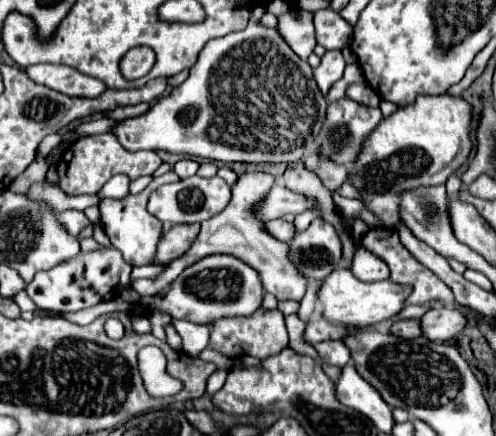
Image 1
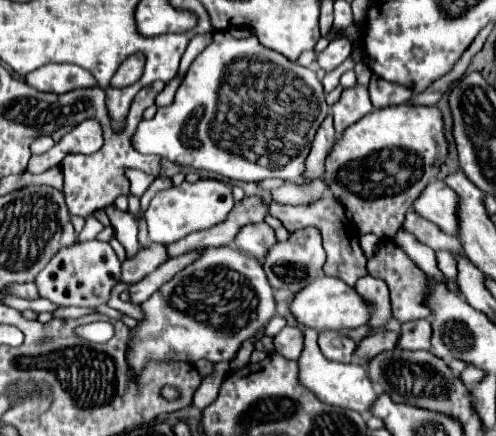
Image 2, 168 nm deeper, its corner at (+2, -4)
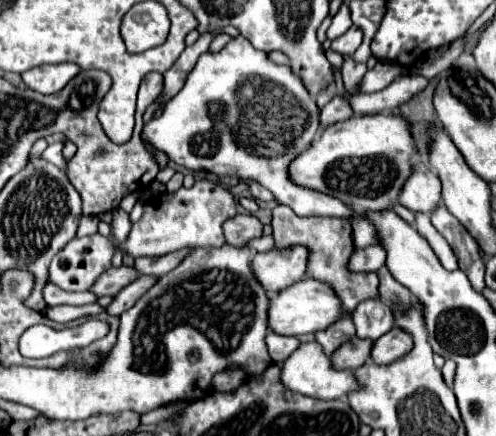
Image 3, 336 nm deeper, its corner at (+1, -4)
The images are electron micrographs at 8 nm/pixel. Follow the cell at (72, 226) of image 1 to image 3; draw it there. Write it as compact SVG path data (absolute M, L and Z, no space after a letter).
M90 216L90 218L82 218L80 220L80 226L78 226L78 232L76 236L88 236L88 234L94 234L96 232L96 226L98 226L98 218Z

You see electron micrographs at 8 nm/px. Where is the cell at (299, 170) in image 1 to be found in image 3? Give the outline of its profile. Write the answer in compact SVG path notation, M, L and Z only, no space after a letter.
M278 204L272 210L272 228L274 228L274 238L278 248L302 244L310 250L306 276L332 284L332 288L342 300L344 312L352 312L358 306L358 302L378 296L378 276L374 272L348 270L348 260L354 252L352 224L348 218L316 218L316 216L304 218L304 216L296 216L288 206Z

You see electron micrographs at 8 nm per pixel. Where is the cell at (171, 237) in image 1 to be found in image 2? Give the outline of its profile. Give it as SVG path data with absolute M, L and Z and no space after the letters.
M151 244L149 248L139 250L133 258L127 258L121 266L121 282L135 284L141 278L145 278L149 272L153 272L161 262L167 260L165 246Z

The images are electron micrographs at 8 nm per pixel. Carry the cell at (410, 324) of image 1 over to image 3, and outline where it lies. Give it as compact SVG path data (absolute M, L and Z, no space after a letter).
M362 338L348 340L334 352L332 356L334 368L336 370L358 370L362 364L370 360L372 344L374 340L362 340Z

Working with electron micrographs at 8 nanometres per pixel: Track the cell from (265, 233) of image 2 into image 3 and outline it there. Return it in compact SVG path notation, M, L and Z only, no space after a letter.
M238 214L226 220L224 236L230 246L244 248L250 240L262 236L262 224L254 214Z

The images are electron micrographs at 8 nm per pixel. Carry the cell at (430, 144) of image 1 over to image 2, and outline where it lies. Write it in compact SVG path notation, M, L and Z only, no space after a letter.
M435 106L375 108L335 140L325 160L323 180L331 194L341 200L359 234L373 232L379 238L391 238L403 226L405 212L413 206L421 188L429 184L429 172L437 170L445 154L443 120Z

